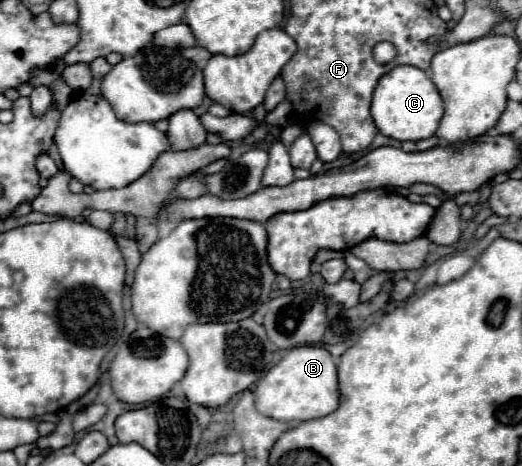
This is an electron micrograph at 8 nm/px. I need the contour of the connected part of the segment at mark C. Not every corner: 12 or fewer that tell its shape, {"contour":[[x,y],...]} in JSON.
{"contour":[[398,65],[370,113],[396,141],[436,133],[444,105],[428,73]]}

